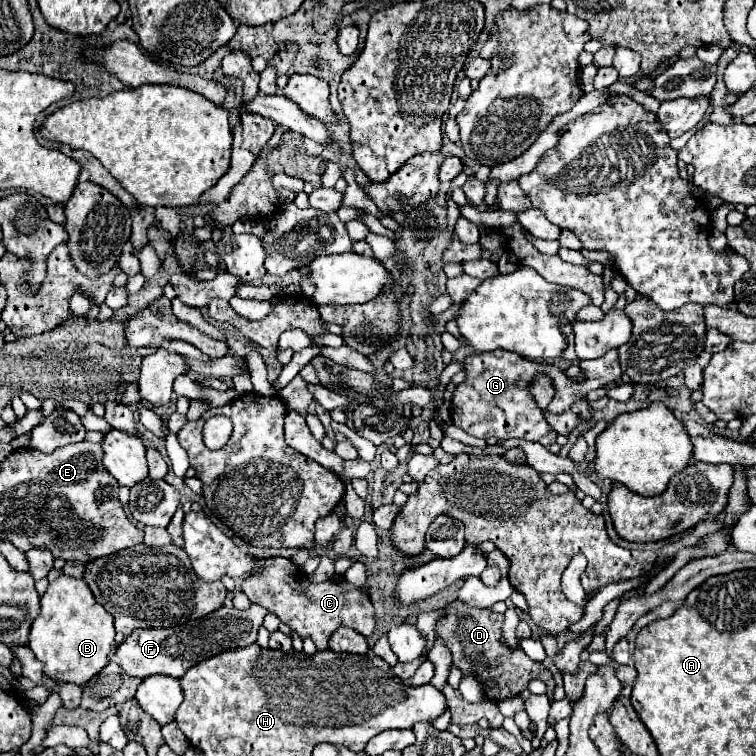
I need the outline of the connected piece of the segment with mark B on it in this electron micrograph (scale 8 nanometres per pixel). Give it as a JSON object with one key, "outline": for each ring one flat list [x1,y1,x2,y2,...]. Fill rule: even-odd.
{"outline":[[59,575,41,597,41,611,31,623,29,647,45,665,43,675,57,683,85,685,107,663,115,645,113,617,93,599,87,583,69,575]]}

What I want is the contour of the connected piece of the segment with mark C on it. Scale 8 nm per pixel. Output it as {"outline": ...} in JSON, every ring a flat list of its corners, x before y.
{"outline":[[265,557,259,561,261,571,243,581,241,591,249,597,251,603,265,607,269,613,277,615,281,623,289,625,301,639,311,637,319,651,325,651,329,645,331,633,339,627,353,629,363,637,369,637,375,629,375,613,371,599,355,589,351,583,311,583,301,569,285,557]]}

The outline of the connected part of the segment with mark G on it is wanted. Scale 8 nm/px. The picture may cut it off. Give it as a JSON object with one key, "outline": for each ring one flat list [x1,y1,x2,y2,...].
{"outline":[[617,349,607,351,599,359,591,361,581,361,579,365,591,365,591,369,585,369,587,379,583,383,571,383,571,379,555,365,549,363,531,363,525,361,523,357,509,353,509,351,491,351,491,353,481,353,481,355,471,355,465,361,465,373,467,379,457,385,451,401,451,419,453,425,461,427,465,433,479,437,479,439,495,439,497,443,503,443,505,439,525,439,525,441,535,441,541,445,551,445,557,439,557,433,547,425,543,411,535,403,533,395,529,393,531,381,535,375,547,375,553,381,555,395,553,401,549,403,551,413,563,413,569,409,577,399,581,399,585,393,603,387,605,383,615,381,621,377,621,367,619,367,619,353]]}

